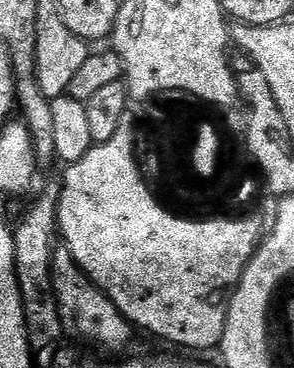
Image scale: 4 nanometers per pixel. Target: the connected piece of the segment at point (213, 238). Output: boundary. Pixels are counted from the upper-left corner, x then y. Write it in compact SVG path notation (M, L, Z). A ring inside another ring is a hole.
M127 119L123 120L121 124L123 128L117 126L119 136L113 134L113 138L109 138L109 142L92 146L80 161L70 165L66 169L68 172L61 176L63 193L59 195L59 223L57 228L61 233L62 243L71 251L81 271L105 295L111 297L113 303L119 307L119 311L131 321L136 329L144 328L145 331L152 332L153 335L160 336L161 339L168 340L171 344L180 344L183 348L218 349L227 325L228 293L239 283L240 278L243 277L243 271L247 269L247 265L251 263L265 239L265 228L263 232L262 226L259 225L261 216L255 211L250 214L243 214L239 224L190 224L190 222L171 220L171 216L159 212L159 207L156 204L151 204L151 196L147 196L147 192L143 192L143 184L139 180L139 176L135 176L135 163L131 157L131 136L127 136Z

